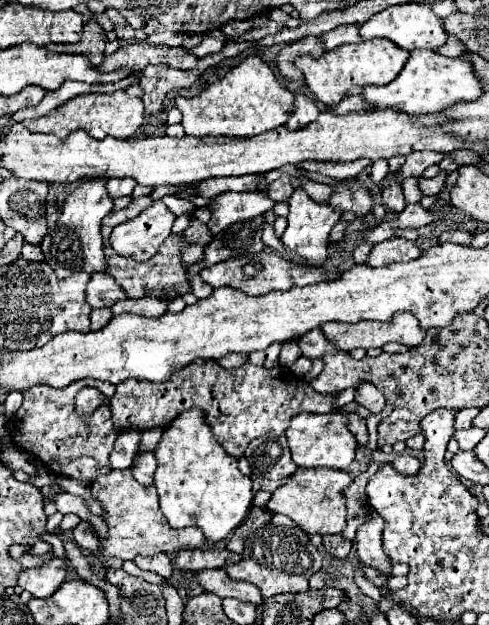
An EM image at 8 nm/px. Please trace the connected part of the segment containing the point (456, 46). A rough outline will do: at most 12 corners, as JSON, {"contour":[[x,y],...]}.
{"contour":[[454,35],[438,51],[448,57],[462,57],[464,45]]}

